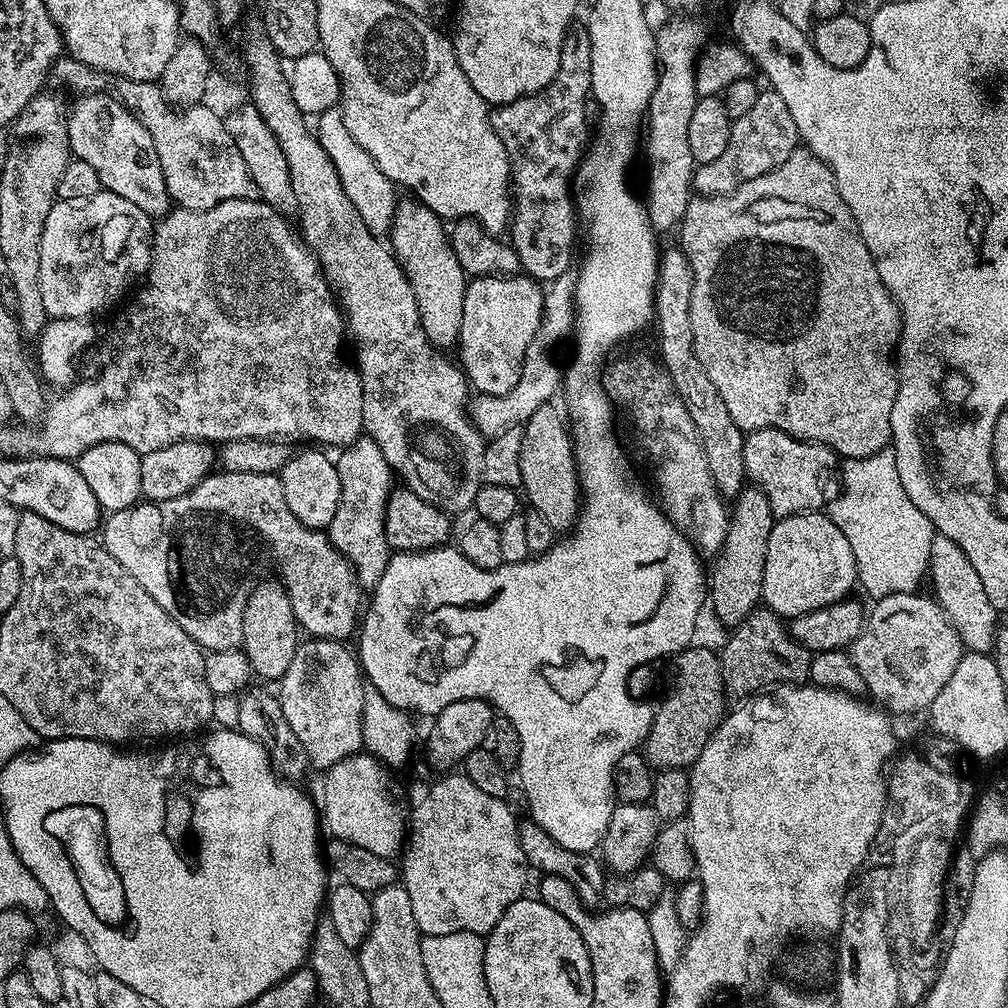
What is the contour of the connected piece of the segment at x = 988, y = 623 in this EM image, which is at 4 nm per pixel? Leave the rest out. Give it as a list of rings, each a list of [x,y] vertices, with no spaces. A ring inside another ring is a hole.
[[[939,534],[933,535],[932,545],[930,546],[928,576],[930,577],[930,584],[932,580],[933,590],[936,591],[934,593],[936,603],[943,608],[949,620],[952,621],[956,633],[960,635],[960,640],[964,643],[965,649],[969,652],[991,653],[998,629],[998,622],[996,622],[998,609],[990,602],[990,598],[986,598],[986,589],[978,579],[978,573],[974,570],[974,566],[970,566],[970,558],[966,558],[964,551],[950,538]]]

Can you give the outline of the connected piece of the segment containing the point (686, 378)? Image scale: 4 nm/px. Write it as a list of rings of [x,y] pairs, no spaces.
[[[679,246],[663,249],[660,258],[660,273],[656,283],[656,319],[654,328],[660,331],[660,353],[658,359],[674,382],[676,392],[684,400],[686,410],[700,435],[706,462],[710,465],[710,476],[718,486],[725,501],[735,501],[736,495],[746,487],[746,462],[744,461],[744,438],[742,431],[730,418],[722,394],[714,390],[714,382],[702,370],[698,354],[694,354],[694,334],[690,330],[690,294],[692,293],[692,271],[690,262]]]

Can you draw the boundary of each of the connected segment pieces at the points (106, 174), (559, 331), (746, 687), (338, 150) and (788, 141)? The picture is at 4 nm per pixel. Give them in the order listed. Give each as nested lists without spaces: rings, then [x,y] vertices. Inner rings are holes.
[[[89,92],[81,95],[76,105],[66,112],[68,147],[71,155],[82,162],[90,162],[107,191],[134,202],[149,218],[163,218],[170,211],[166,182],[154,150],[154,138],[131,108],[114,99],[111,94]]]
[[[569,270],[558,278],[554,278],[544,288],[544,313],[540,319],[538,330],[526,350],[526,358],[522,366],[522,374],[514,390],[501,396],[471,397],[467,407],[468,415],[473,424],[479,428],[485,438],[498,434],[506,434],[506,430],[521,427],[538,410],[538,406],[549,403],[552,395],[562,388],[562,364],[560,368],[560,347],[564,339],[573,335],[576,326],[576,277],[575,271]]]
[[[767,606],[757,607],[737,628],[731,629],[729,636],[732,637],[724,649],[718,652],[724,691],[729,697],[748,698],[769,686],[799,686],[808,680],[813,653],[793,638],[789,625]]]
[[[339,107],[323,112],[315,121],[314,131],[322,150],[326,150],[326,154],[330,154],[330,162],[334,162],[334,166],[338,170],[338,178],[342,182],[350,202],[354,202],[362,222],[366,222],[366,230],[370,230],[375,236],[387,237],[398,203],[397,185],[386,179],[378,170],[374,160],[362,150],[362,146],[358,146],[358,142],[354,142],[354,134],[350,134],[350,130],[346,130],[346,122]]]
[[[761,91],[753,108],[733,119],[730,142],[726,142],[726,150],[722,150],[721,156],[714,158],[714,162],[699,165],[692,173],[693,189],[702,196],[730,194],[750,178],[758,178],[782,166],[800,143],[800,131],[794,126],[794,118],[790,118],[790,110],[786,110],[786,102],[782,102],[777,92]]]

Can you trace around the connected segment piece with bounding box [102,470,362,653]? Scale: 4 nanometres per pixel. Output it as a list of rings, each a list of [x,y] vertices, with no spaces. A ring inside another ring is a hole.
[[[223,470],[213,471],[198,486],[194,486],[189,492],[178,498],[155,502],[138,502],[132,508],[111,513],[103,521],[103,532],[102,543],[104,549],[114,558],[118,558],[118,562],[122,562],[122,566],[126,566],[126,570],[130,570],[130,574],[134,574],[134,578],[138,578],[138,586],[142,586],[142,590],[146,590],[146,594],[150,594],[150,598],[154,598],[154,602],[158,602],[158,606],[162,606],[162,610],[166,610],[166,614],[170,614],[170,618],[174,618],[174,622],[178,622],[178,626],[182,626],[182,630],[186,630],[186,634],[190,634],[190,638],[194,638],[194,642],[209,653],[239,649],[243,645],[242,614],[246,610],[246,602],[250,598],[252,589],[256,587],[261,577],[267,573],[264,571],[271,566],[272,560],[276,560],[276,568],[280,571],[278,573],[279,579],[288,591],[290,606],[294,608],[294,614],[296,615],[296,623],[305,633],[308,631],[307,635],[309,637],[318,640],[344,642],[349,639],[347,636],[351,632],[353,635],[357,631],[358,621],[362,616],[362,604],[360,608],[362,589],[356,577],[356,569],[334,547],[327,531],[319,528],[307,528],[305,524],[298,522],[298,518],[294,518],[294,514],[290,514],[290,506],[286,506],[286,494],[282,494],[282,482],[275,472],[270,474],[254,474],[253,472],[242,474],[241,472],[225,472]]]

